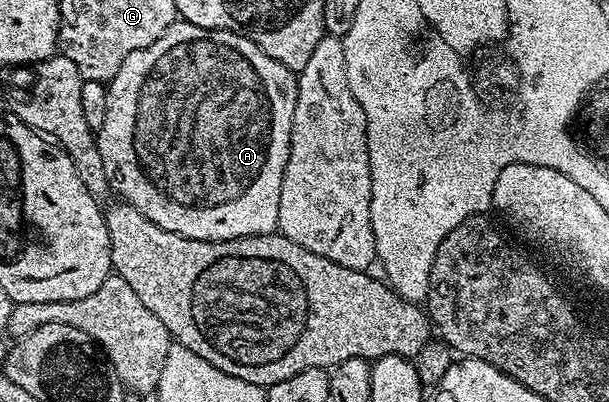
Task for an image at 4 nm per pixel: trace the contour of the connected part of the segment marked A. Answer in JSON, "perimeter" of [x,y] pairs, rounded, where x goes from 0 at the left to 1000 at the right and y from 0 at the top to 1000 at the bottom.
{"perimeter":[[[289,52],[273,75],[269,92],[250,102],[250,112],[236,122],[223,122],[223,132],[215,132],[204,162],[197,162],[190,192],[177,209],[177,281],[171,289],[171,311],[159,326],[158,343],[164,391],[171,400],[171,430],[182,468],[189,478],[194,473],[205,502],[230,520],[230,530],[236,530],[243,550],[296,590],[368,600],[399,595],[409,585],[452,582],[460,540],[460,450],[466,450],[466,410],[473,410],[488,229],[488,184],[460,162],[460,152],[440,142],[440,132],[433,132],[433,122],[427,122],[407,92],[391,87],[386,77],[343,77],[328,62]]]}

